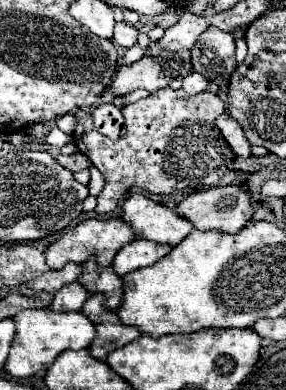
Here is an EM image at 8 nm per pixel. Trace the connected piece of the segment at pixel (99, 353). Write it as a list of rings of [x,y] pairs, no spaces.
[[[99,293],[89,295],[81,313],[85,313],[97,327],[97,337],[93,339],[89,349],[91,349],[91,355],[101,361],[105,361],[105,357],[117,347],[123,347],[133,339],[141,337],[137,327],[129,327],[129,325],[125,327],[125,323],[119,321],[115,311],[105,309],[105,295],[99,295]]]

